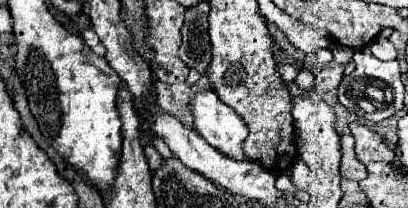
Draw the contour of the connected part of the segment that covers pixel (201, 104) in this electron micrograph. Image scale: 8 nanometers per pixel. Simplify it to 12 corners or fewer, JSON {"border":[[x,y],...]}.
{"border":[[215,92],[191,98],[195,130],[233,160],[249,160],[247,124]]}

